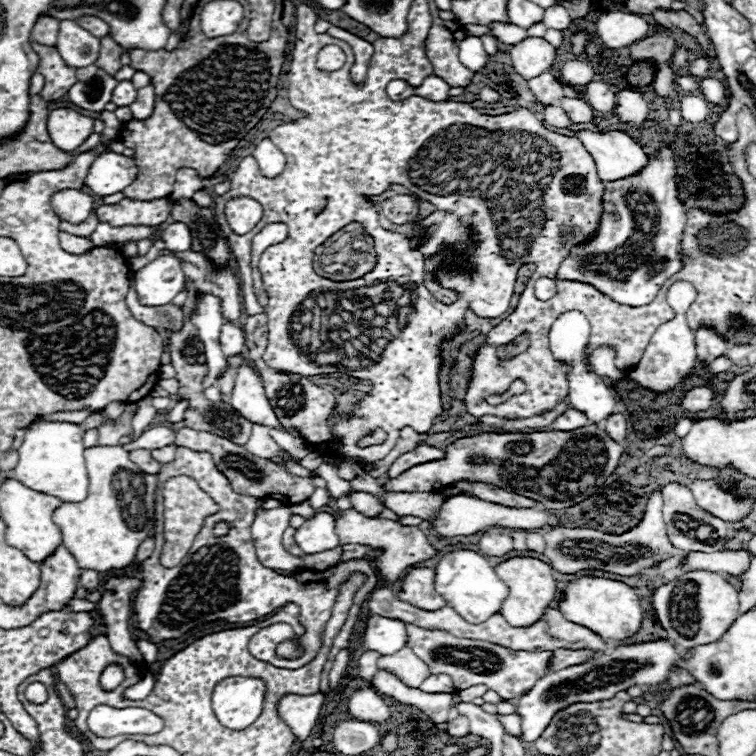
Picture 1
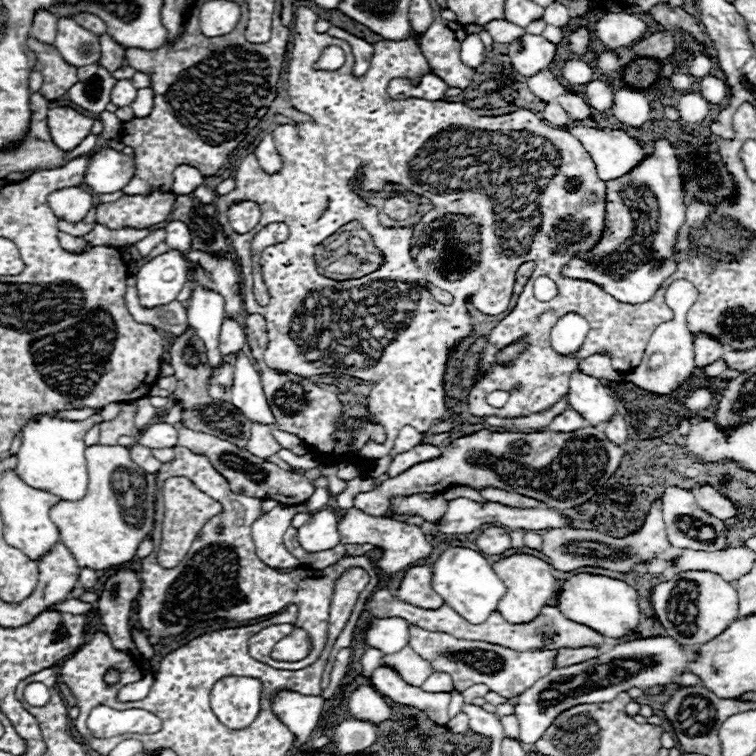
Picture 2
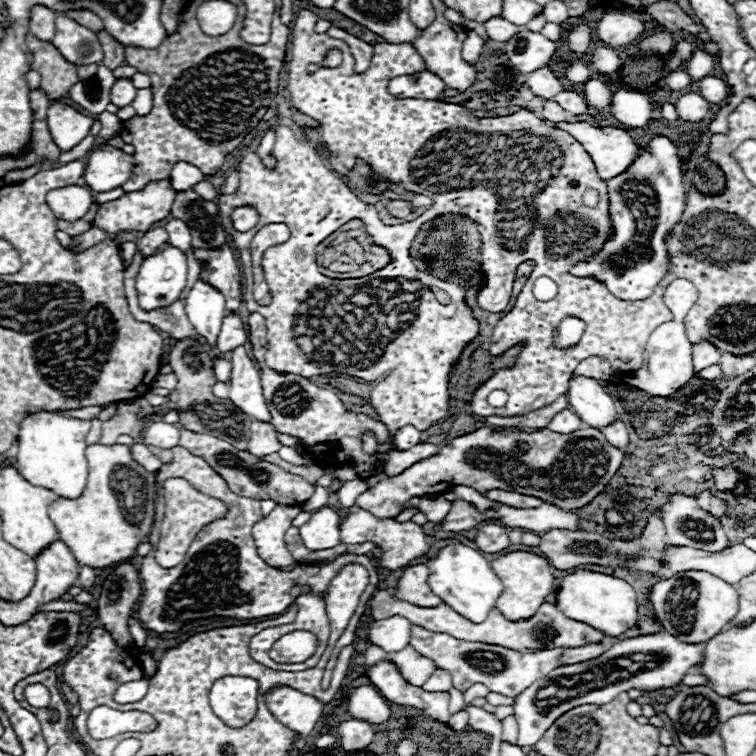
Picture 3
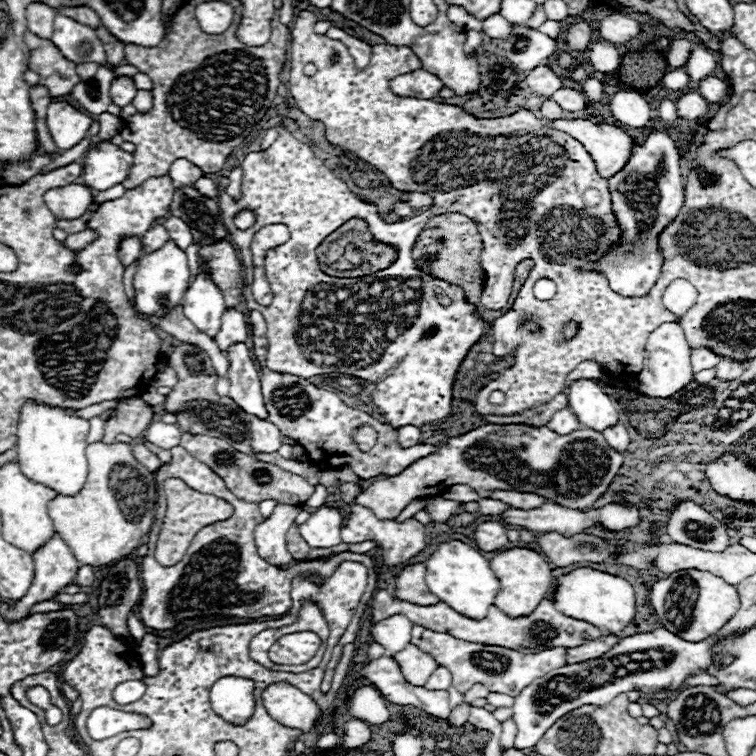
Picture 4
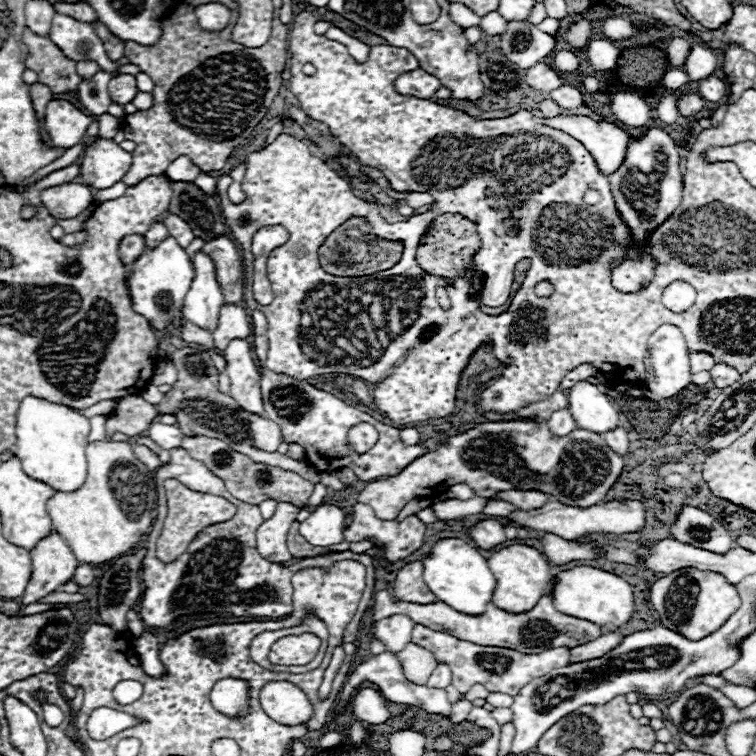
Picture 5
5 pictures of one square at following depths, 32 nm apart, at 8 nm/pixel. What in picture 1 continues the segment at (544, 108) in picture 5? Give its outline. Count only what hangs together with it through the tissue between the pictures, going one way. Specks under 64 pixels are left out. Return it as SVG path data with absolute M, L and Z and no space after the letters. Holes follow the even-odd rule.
M546 106L544 108L544 122L550 128L556 128L558 132L566 132L572 126L570 118L566 116L566 112L562 108L558 108L558 106Z

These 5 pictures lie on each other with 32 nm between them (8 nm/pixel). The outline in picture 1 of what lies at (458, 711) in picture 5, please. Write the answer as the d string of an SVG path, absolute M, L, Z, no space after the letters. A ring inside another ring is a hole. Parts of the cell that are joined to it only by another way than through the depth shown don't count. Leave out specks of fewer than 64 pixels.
M458 716L454 722L450 722L450 724L448 724L448 734L454 736L454 738L462 738L462 736L470 734L468 718L466 718L466 716Z

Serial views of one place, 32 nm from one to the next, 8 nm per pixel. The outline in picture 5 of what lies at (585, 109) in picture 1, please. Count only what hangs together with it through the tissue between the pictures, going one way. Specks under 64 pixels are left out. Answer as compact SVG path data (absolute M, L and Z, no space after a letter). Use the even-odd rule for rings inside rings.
M560 86L556 90L550 92L550 98L564 110L574 110L584 106L584 96L580 90L572 88L572 86Z

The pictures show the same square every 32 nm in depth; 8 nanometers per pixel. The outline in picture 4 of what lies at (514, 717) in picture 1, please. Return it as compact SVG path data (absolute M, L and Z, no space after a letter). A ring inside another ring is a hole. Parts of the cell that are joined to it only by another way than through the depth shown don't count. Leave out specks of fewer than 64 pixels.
M512 718L504 720L502 722L502 735L500 745L502 749L508 749L513 747L514 739L516 738L516 724Z

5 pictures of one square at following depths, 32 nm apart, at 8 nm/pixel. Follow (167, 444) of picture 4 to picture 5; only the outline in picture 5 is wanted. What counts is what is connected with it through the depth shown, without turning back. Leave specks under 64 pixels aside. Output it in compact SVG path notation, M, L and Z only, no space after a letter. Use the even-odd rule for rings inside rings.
M152 422L150 428L144 432L144 436L148 436L152 442L156 442L158 446L162 446L166 450L172 450L182 444L182 432L176 424Z

